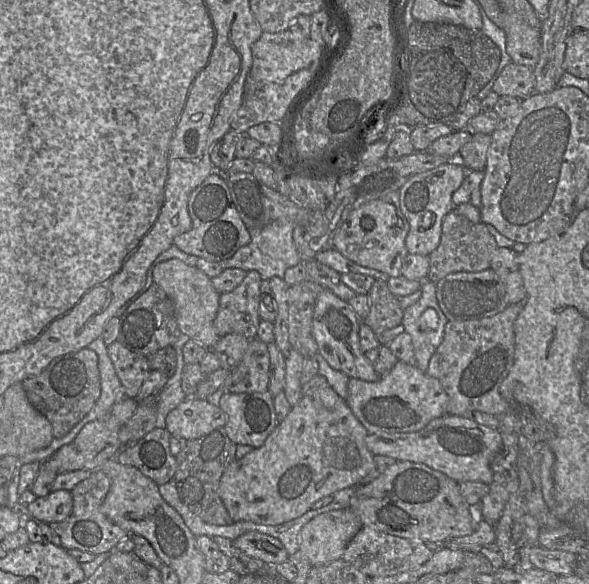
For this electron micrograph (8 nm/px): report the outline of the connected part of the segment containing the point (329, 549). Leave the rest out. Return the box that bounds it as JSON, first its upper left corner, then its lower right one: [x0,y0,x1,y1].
[299,508,363,566]

